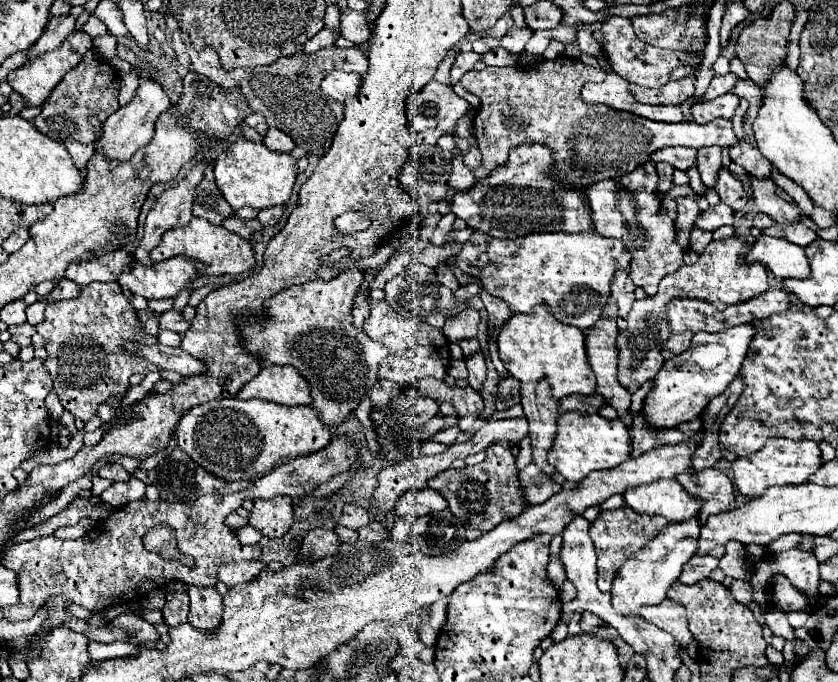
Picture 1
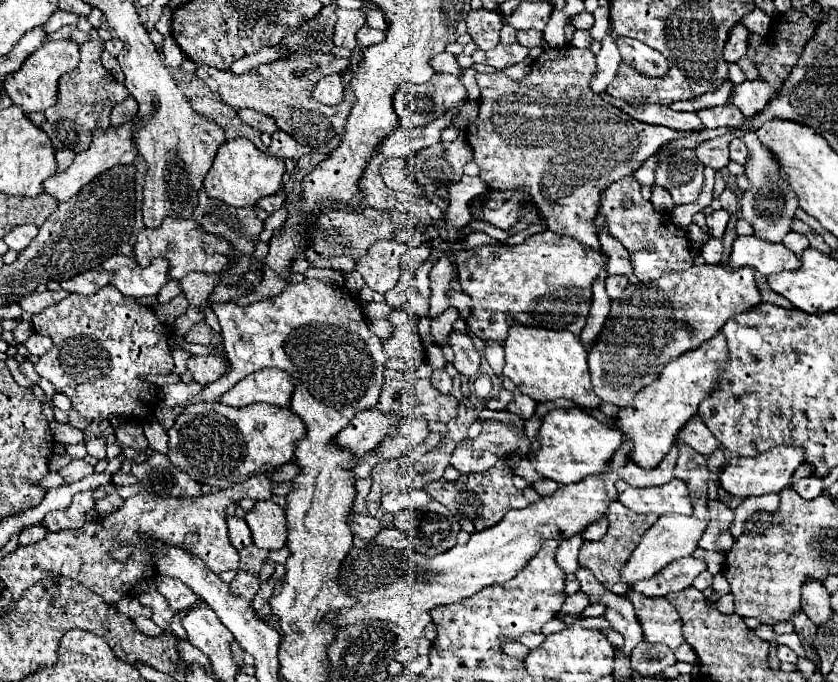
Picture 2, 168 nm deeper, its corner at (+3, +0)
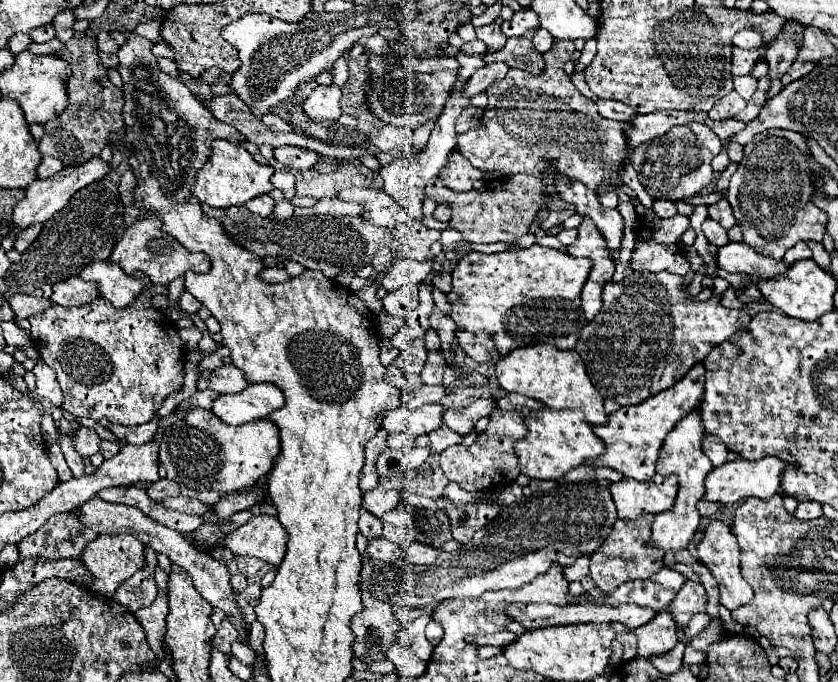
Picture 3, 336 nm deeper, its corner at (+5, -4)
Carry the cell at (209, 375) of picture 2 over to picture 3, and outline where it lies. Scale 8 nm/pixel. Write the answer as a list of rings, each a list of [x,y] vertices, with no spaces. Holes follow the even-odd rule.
[[[222,365],[218,369],[210,371],[208,377],[208,387],[216,393],[238,393],[246,387],[248,383],[244,381],[244,373],[234,367],[234,365]]]

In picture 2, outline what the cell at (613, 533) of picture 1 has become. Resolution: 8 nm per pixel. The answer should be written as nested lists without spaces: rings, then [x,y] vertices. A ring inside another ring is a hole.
[[[614,501],[610,505],[610,511],[608,511],[608,533],[604,535],[604,539],[596,541],[596,543],[584,543],[582,549],[580,549],[580,565],[584,569],[590,569],[592,575],[612,593],[626,593],[628,591],[628,585],[622,581],[620,577],[620,571],[624,567],[624,563],[630,559],[632,551],[636,549],[636,545],[640,543],[640,537],[644,535],[644,531],[648,527],[654,525],[654,521],[658,519],[658,515],[654,513],[648,513],[648,515],[636,515],[632,513],[628,507],[624,507],[620,501]]]

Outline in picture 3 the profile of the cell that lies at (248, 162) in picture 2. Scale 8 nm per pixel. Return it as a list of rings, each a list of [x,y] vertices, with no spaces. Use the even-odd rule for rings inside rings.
[[[216,139],[212,143],[210,159],[196,175],[192,195],[198,197],[198,201],[202,201],[202,203],[206,203],[210,207],[220,207],[220,209],[226,209],[232,205],[244,205],[246,201],[254,199],[258,195],[270,193],[274,189],[274,185],[270,183],[272,175],[274,175],[274,169],[254,161],[254,157],[242,145],[236,145],[236,143],[230,143],[224,139]]]

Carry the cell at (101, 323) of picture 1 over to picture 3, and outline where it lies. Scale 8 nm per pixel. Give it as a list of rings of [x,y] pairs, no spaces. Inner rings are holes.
[[[160,285],[144,289],[136,297],[136,301],[124,309],[114,307],[104,297],[94,299],[88,305],[80,307],[60,307],[52,305],[42,313],[30,317],[30,335],[34,347],[38,349],[42,361],[56,371],[56,379],[64,393],[64,409],[80,419],[108,419],[116,425],[142,425],[148,423],[154,413],[160,409],[162,401],[172,393],[178,391],[184,383],[184,351],[182,341],[176,329],[164,313],[156,311],[150,305],[150,293],[146,291],[166,291]]]

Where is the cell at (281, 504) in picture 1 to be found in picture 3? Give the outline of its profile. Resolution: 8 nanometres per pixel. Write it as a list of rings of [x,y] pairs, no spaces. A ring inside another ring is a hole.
[[[262,513],[226,535],[224,545],[234,555],[258,557],[278,567],[286,553],[286,541],[288,533],[282,529],[282,523],[276,517]]]

